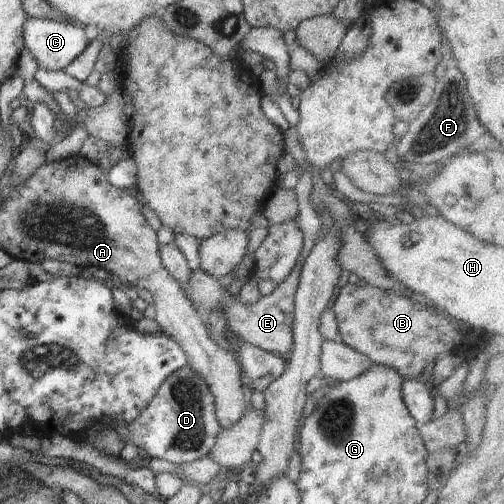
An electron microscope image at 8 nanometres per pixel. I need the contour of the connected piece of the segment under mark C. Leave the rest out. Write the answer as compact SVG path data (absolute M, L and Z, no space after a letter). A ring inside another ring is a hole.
M28 17L24 21L22 34L24 48L32 53L40 69L49 71L64 71L81 52L84 52L89 43L84 27L56 19Z

